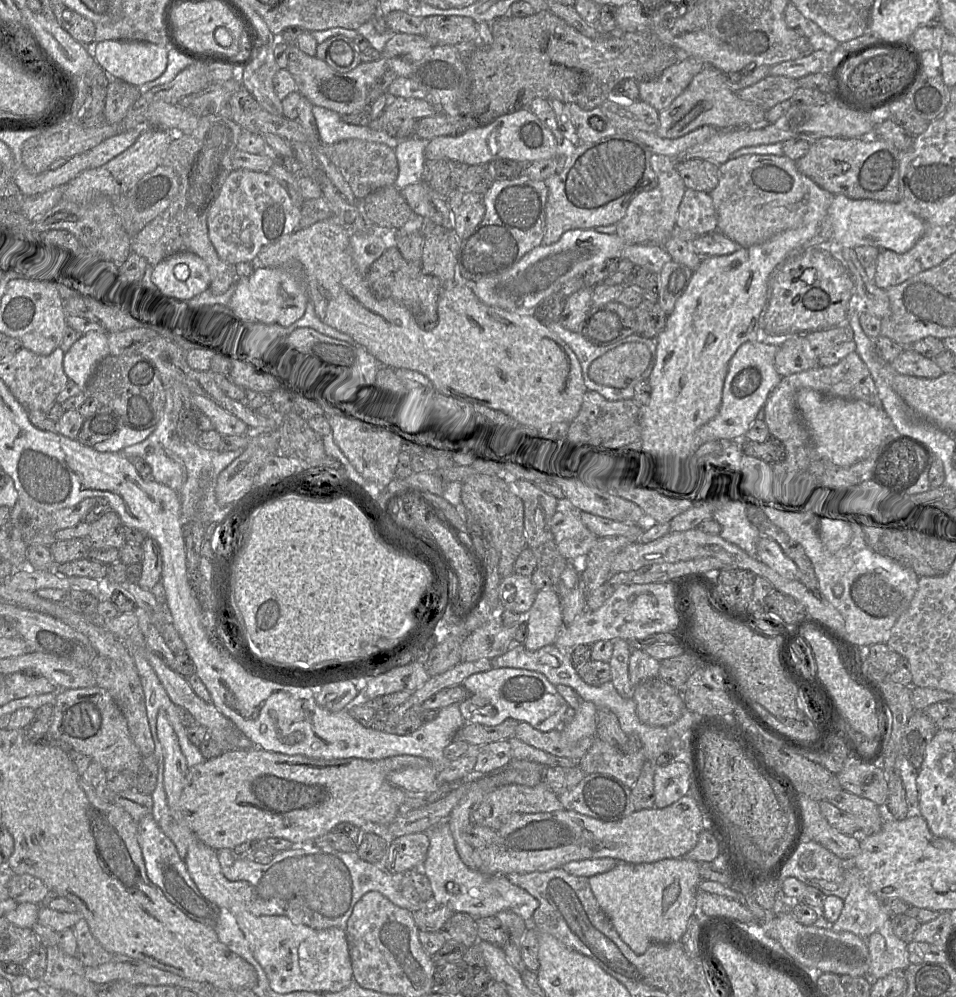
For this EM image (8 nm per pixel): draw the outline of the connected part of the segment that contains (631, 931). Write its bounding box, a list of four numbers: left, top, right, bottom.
[588,858,700,954]

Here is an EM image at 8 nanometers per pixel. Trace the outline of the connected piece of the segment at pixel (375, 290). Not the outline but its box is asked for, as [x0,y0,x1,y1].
[365,246,443,330]

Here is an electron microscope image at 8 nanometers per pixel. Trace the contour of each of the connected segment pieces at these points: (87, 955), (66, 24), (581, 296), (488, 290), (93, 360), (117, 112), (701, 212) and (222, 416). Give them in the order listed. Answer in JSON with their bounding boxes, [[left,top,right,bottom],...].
[[72,918,113,967],[52,4,95,45],[559,286,593,333],[470,229,627,314],[64,332,109,390],[104,79,140,124],[676,188,717,236],[192,394,250,436]]

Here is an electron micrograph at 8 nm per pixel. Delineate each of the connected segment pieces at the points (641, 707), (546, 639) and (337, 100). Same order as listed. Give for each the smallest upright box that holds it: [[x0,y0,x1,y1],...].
[[634,677,687,726],[523,588,564,651],[287,44,389,115]]

